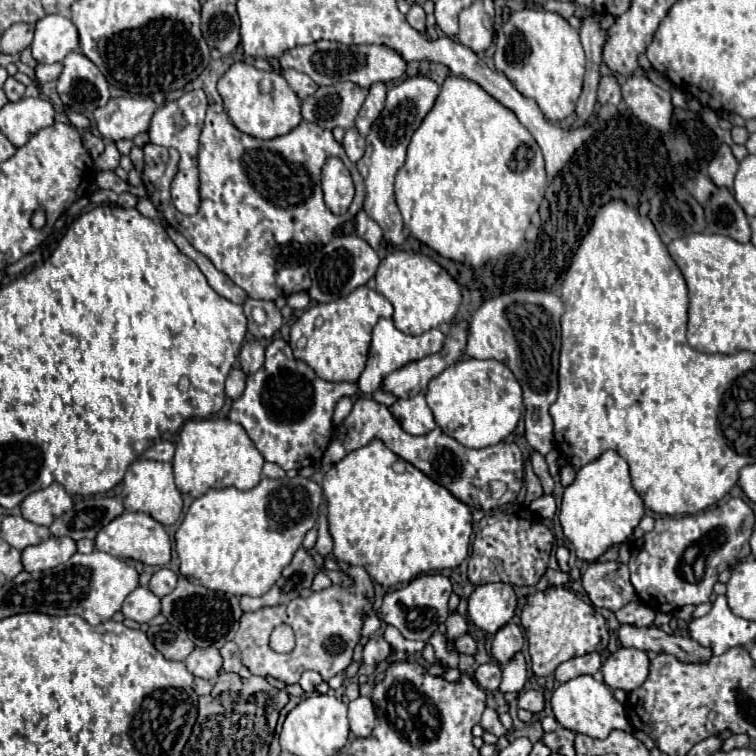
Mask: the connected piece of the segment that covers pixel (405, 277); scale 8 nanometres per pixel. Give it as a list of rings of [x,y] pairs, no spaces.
[[[397,250],[393,254],[387,254],[381,260],[375,280],[377,292],[383,294],[395,308],[393,312],[395,326],[411,336],[423,334],[431,328],[439,328],[441,324],[449,324],[463,300],[459,282],[433,258],[417,252]]]

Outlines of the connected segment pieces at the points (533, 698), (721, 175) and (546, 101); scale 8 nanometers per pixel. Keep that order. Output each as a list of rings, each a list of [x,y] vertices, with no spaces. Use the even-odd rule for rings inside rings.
[[[527,690],[517,698],[517,708],[539,714],[545,708],[545,698],[543,698],[543,694],[539,690]]]
[[[723,144],[719,148],[719,152],[715,154],[715,158],[711,160],[711,164],[709,164],[709,178],[713,180],[715,186],[725,186],[725,188],[731,190],[737,168],[739,168],[739,162],[731,154],[729,146]]]
[[[545,10],[513,12],[509,22],[499,30],[493,58],[495,70],[503,72],[523,96],[533,98],[547,120],[561,122],[575,112],[575,104],[583,88],[585,52],[579,32],[571,28],[563,16]]]

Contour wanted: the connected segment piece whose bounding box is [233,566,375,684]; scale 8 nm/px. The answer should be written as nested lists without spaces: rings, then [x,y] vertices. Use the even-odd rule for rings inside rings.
[[[351,566],[345,573],[352,579],[351,586],[347,588],[331,584],[329,588],[313,592],[307,598],[295,598],[289,604],[265,606],[243,614],[239,632],[233,640],[241,650],[243,666],[247,666],[255,676],[271,676],[285,684],[297,684],[305,670],[317,670],[323,680],[343,672],[353,662],[353,650],[361,640],[363,622],[373,614],[375,602],[373,580],[365,568]],[[279,624],[289,624],[295,632],[297,644],[289,654],[277,654],[269,648],[269,634]]]

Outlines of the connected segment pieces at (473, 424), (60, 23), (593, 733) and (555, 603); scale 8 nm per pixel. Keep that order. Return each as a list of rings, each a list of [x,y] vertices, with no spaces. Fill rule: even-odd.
[[[459,360],[437,378],[425,392],[437,426],[467,448],[487,448],[507,438],[521,418],[523,390],[513,372],[499,360]]]
[[[51,14],[37,22],[31,52],[39,64],[63,62],[63,58],[75,52],[77,48],[79,48],[79,34],[69,18]]]
[[[589,674],[577,676],[577,678],[561,684],[553,692],[551,706],[553,706],[553,714],[555,714],[557,722],[563,728],[569,728],[569,730],[579,732],[579,734],[587,734],[591,738],[607,738],[613,730],[631,732],[625,708],[623,708],[623,704],[619,704],[615,700],[613,690],[605,682],[601,682]]]
[[[547,588],[527,596],[521,612],[521,624],[527,632],[531,664],[537,676],[553,674],[561,662],[567,662],[573,656],[585,656],[587,652],[601,650],[601,636],[593,606],[579,600],[575,592],[567,588]]]

